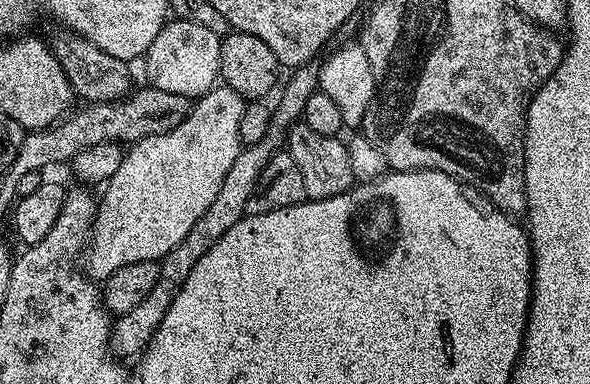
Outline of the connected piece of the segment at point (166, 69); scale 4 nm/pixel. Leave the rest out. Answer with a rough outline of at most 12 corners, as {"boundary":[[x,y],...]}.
{"boundary":[[169,19],[146,53],[151,87],[217,87],[220,34]]}

